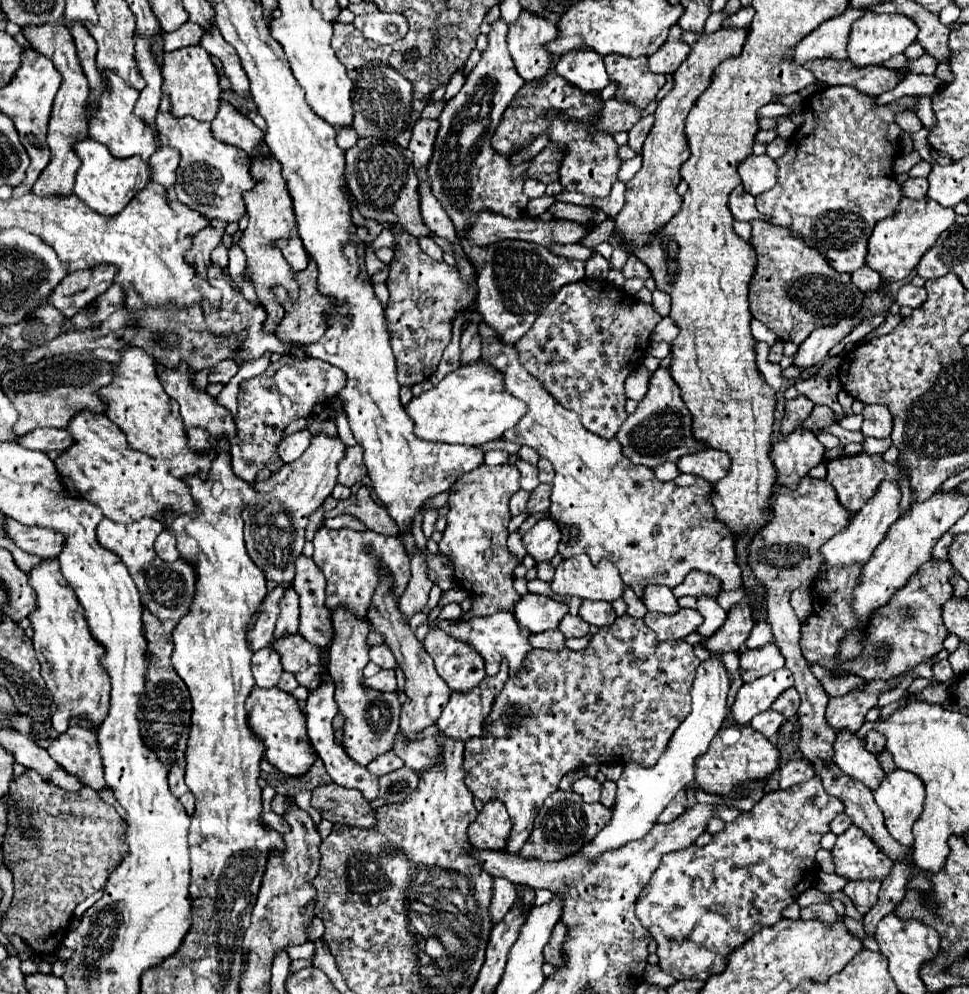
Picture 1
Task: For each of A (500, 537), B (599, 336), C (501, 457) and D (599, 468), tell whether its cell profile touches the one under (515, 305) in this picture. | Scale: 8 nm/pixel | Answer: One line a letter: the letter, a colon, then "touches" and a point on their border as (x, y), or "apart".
A: apart
B: touches (548, 305)
C: apart
D: touches (497, 334)

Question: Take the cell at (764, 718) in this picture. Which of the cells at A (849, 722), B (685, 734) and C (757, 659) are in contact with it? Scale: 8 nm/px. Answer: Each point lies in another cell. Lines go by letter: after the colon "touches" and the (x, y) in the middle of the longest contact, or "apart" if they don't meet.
A: apart
B: apart
C: apart

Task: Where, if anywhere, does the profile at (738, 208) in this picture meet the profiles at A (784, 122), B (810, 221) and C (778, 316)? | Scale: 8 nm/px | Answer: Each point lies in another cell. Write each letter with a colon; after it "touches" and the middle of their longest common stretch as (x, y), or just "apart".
A: apart
B: touches (759, 210)
C: touches (758, 219)

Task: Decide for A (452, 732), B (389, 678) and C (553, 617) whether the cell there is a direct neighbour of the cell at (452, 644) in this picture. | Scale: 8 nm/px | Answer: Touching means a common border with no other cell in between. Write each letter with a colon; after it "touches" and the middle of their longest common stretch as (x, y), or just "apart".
A: touches (470, 690)
B: apart
C: apart

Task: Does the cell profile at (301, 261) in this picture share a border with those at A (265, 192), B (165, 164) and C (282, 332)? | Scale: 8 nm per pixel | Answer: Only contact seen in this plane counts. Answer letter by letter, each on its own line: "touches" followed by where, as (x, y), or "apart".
A: touches (283, 253)
B: apart
C: touches (305, 267)

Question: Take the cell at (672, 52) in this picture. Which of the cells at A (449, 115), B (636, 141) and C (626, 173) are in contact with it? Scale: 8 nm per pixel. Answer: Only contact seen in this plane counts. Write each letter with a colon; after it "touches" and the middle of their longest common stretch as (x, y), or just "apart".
A: apart
B: apart
C: apart

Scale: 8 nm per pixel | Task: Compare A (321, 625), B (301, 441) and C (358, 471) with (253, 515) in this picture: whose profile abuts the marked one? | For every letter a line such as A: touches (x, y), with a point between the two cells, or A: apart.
A: touches (295, 569)
B: touches (301, 453)
C: touches (339, 463)

